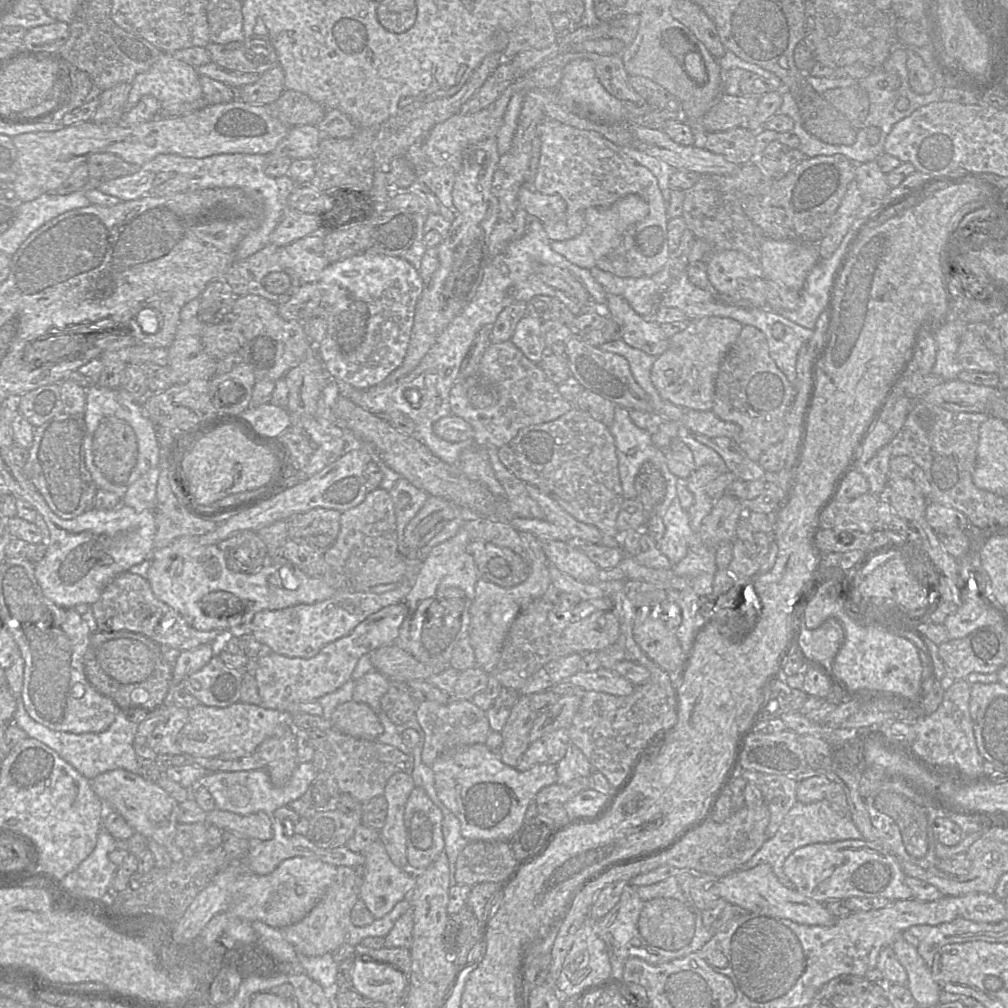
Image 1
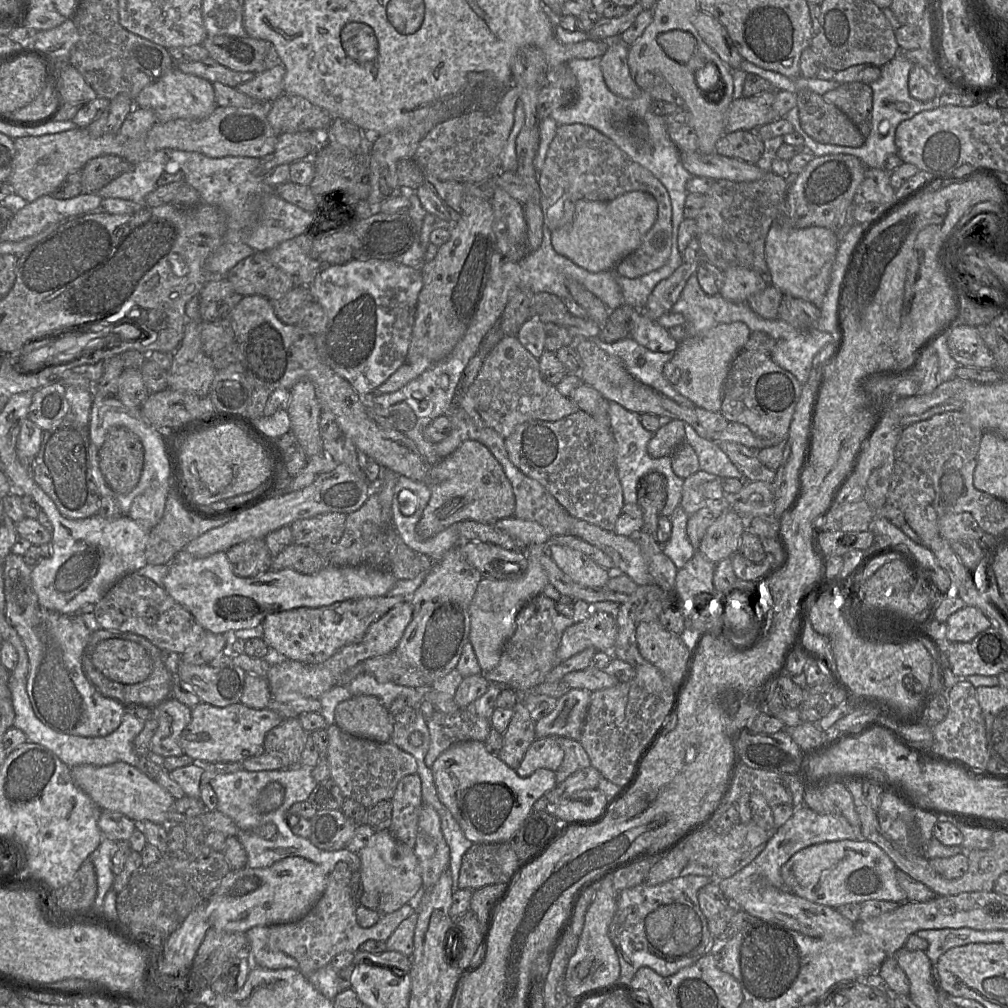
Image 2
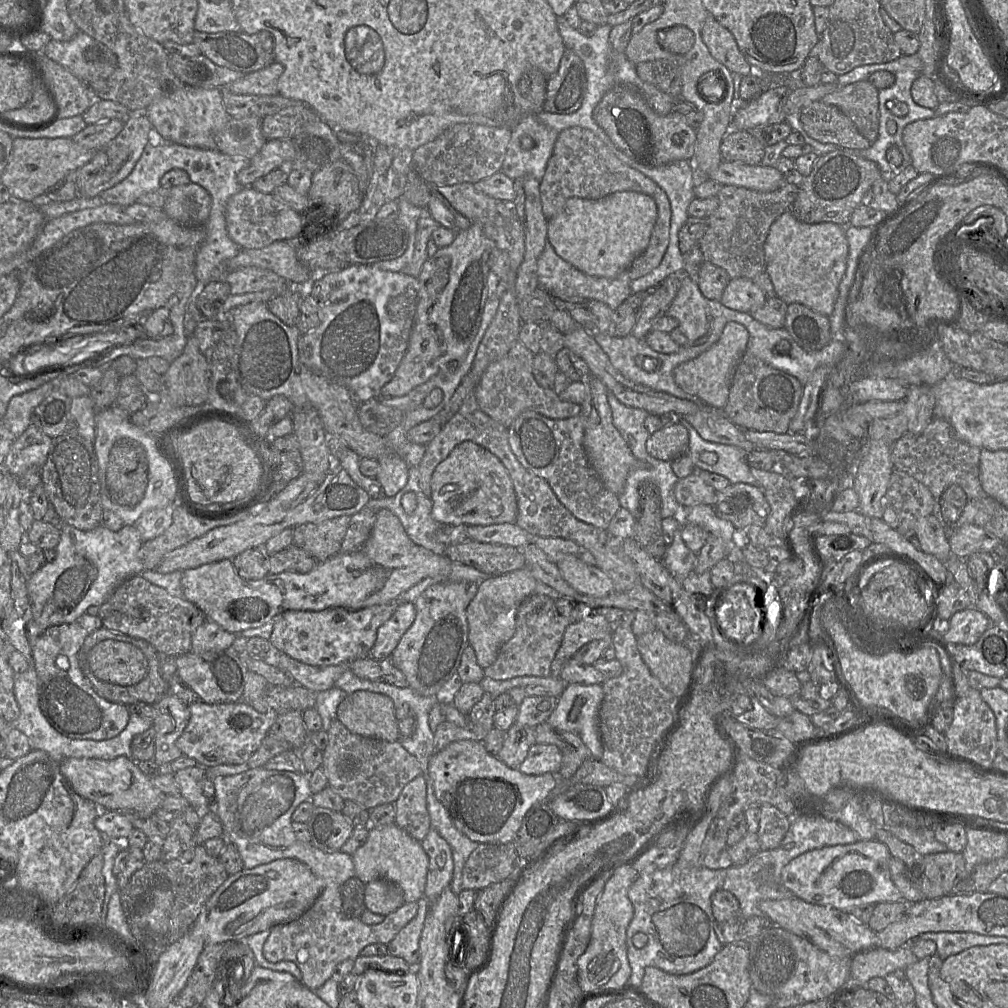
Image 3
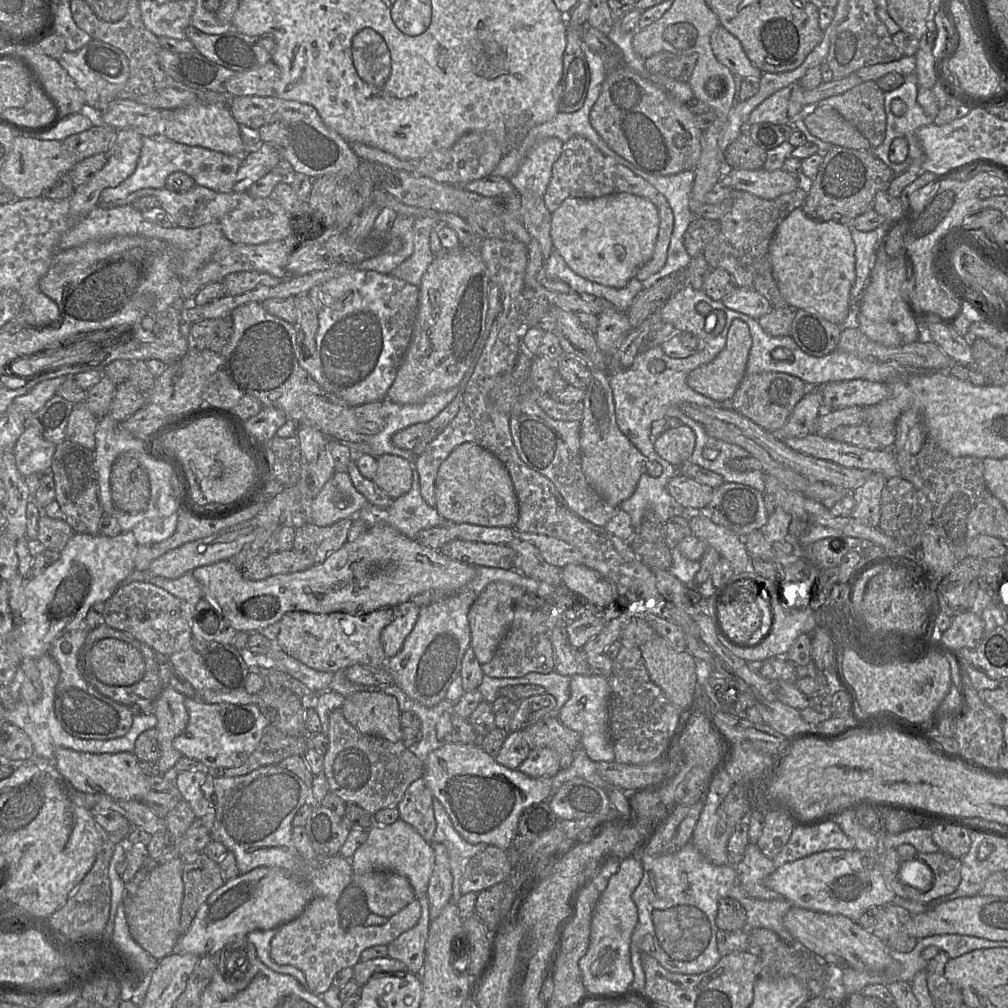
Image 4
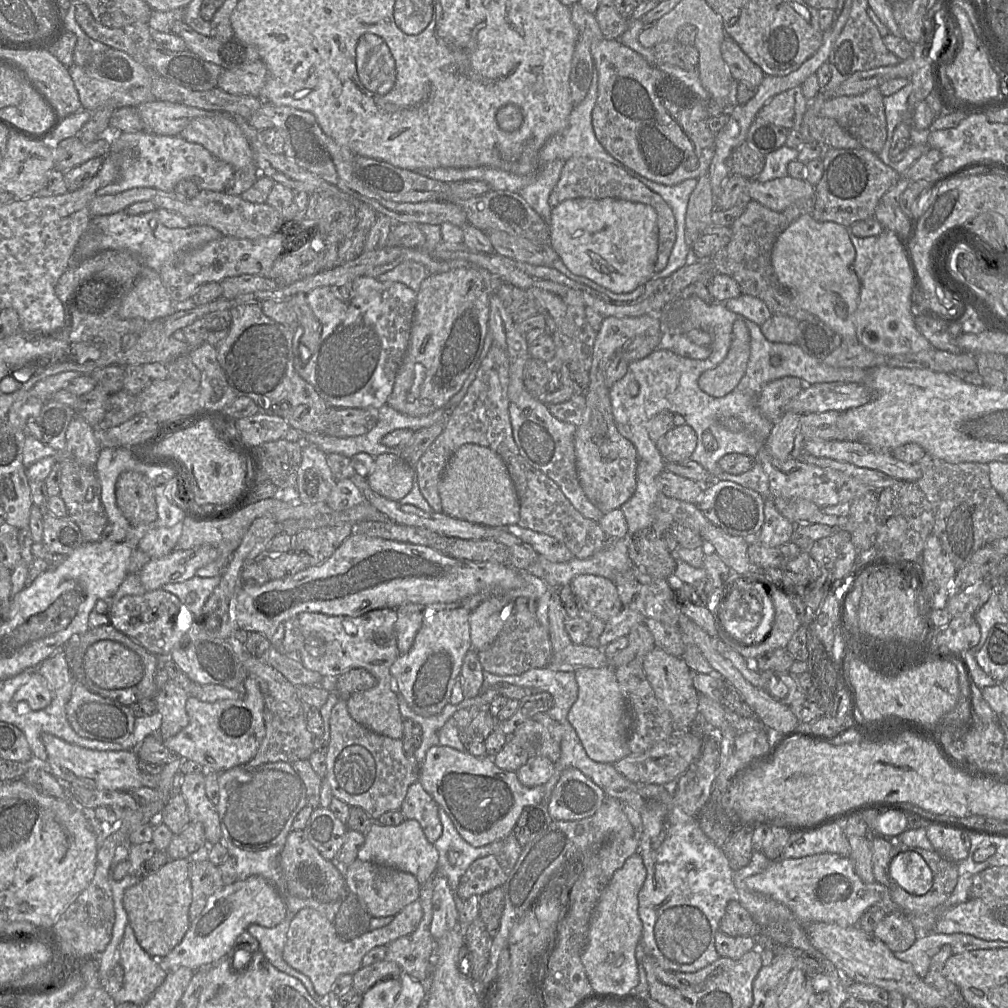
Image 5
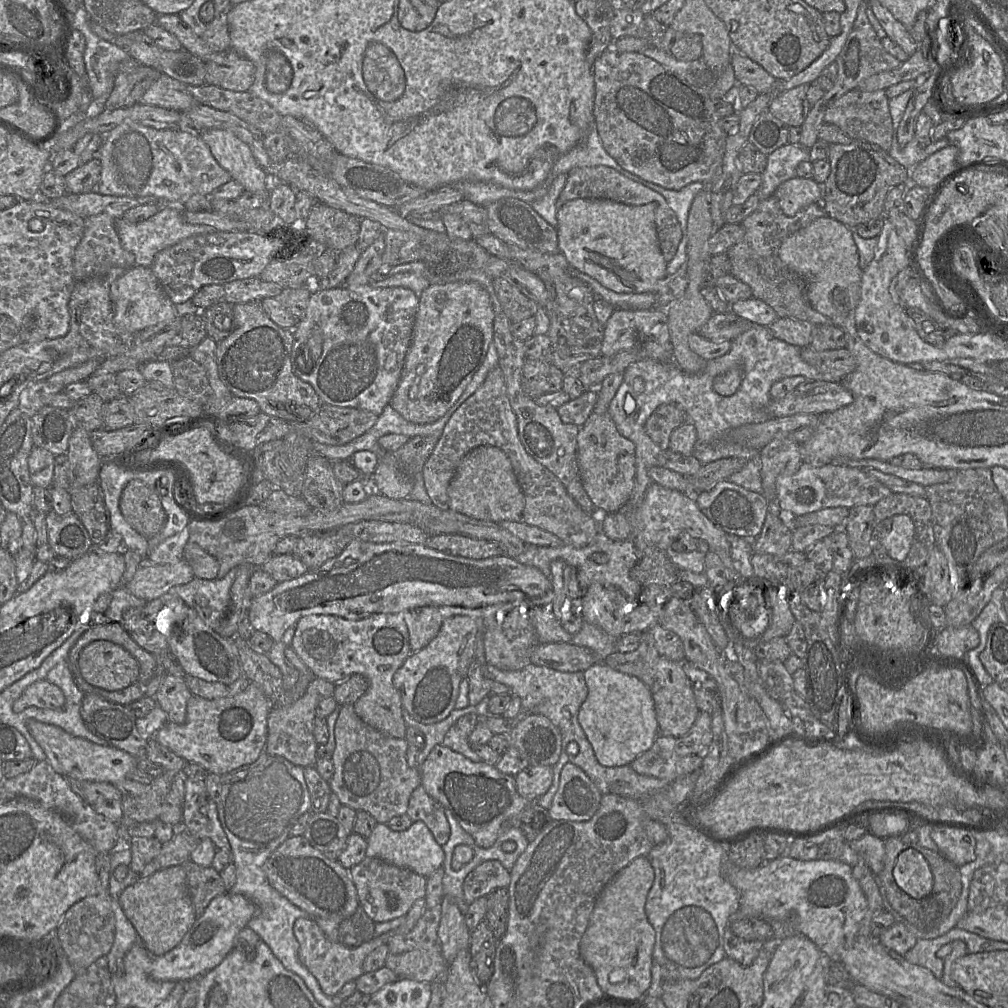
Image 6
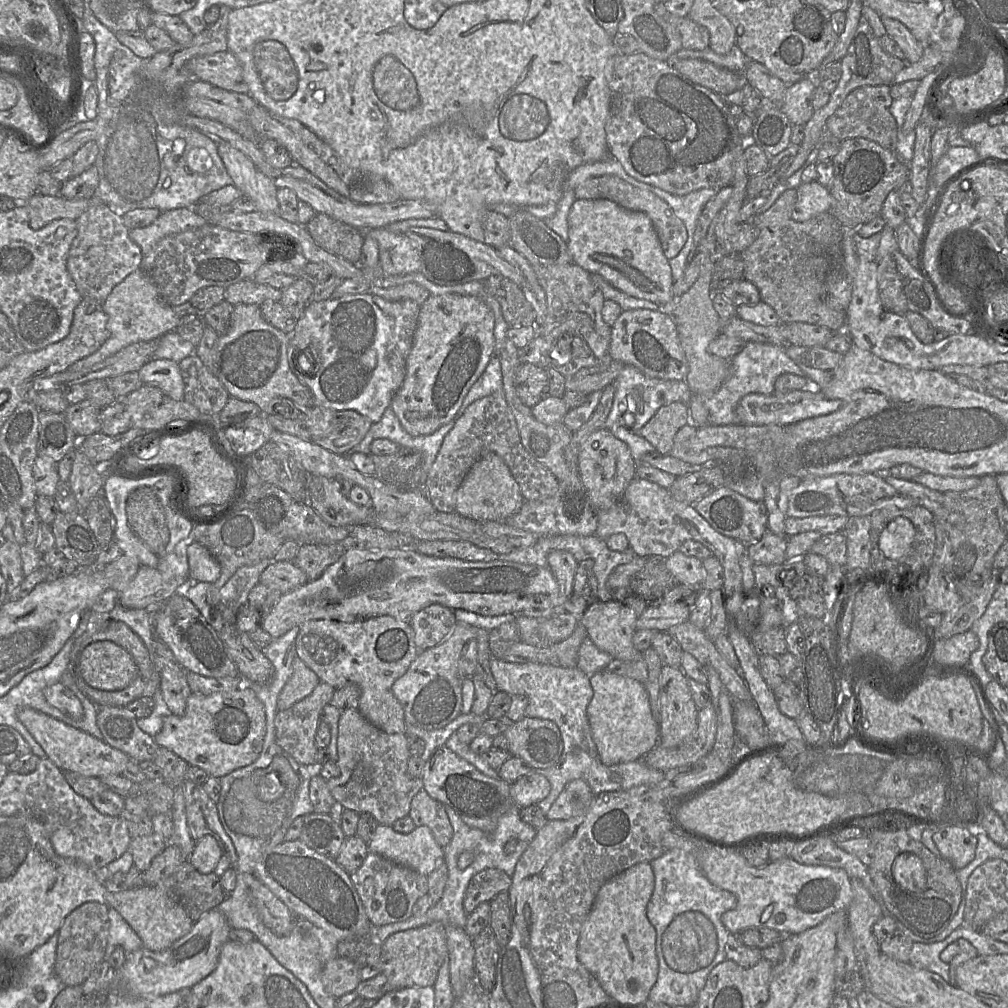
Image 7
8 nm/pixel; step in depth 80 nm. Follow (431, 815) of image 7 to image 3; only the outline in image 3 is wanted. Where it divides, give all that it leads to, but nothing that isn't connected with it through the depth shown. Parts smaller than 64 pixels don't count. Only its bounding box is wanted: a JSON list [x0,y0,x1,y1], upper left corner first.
[394,775,431,842]

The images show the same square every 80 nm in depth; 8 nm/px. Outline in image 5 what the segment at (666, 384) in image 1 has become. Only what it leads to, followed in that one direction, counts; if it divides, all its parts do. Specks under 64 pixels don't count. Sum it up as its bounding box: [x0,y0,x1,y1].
[698,320,750,398]

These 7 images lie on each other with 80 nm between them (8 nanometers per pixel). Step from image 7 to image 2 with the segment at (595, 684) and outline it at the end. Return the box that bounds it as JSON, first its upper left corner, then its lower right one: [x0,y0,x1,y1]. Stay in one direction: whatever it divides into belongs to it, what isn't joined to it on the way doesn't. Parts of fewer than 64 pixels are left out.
[535,688,591,741]

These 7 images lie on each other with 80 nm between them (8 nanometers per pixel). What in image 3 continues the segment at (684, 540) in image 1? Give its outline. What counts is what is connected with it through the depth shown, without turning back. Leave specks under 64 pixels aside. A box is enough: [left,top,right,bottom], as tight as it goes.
[662,524,697,580]

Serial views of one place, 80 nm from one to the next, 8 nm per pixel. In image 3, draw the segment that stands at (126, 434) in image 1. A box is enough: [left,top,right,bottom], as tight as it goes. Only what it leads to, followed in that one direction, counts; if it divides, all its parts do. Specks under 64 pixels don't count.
[106,438,148,507]

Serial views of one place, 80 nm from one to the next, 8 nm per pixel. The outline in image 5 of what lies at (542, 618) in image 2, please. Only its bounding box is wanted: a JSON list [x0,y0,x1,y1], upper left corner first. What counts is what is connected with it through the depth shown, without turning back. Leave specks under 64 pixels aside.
[478,597,553,676]

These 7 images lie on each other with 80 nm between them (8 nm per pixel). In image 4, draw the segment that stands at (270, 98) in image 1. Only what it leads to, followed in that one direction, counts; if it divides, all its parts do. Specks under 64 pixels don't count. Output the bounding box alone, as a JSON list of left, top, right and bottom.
[222,61,279,96]

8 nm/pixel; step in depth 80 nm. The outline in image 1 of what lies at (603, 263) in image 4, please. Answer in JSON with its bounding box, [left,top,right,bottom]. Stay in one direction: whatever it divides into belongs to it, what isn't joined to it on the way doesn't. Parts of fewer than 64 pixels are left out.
[551,194,649,269]

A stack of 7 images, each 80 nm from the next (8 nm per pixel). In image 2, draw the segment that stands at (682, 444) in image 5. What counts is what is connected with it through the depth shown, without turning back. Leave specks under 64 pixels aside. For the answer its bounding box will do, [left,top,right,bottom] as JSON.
[647,419,684,458]

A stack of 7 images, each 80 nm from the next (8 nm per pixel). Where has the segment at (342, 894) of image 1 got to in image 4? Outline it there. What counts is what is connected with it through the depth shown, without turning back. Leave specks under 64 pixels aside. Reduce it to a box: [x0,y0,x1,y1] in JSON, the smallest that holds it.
[270,897,421,995]

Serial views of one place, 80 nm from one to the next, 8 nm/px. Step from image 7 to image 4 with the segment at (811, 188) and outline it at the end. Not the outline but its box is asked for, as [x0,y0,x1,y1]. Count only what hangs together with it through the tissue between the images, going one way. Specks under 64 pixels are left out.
[723,169,800,200]

